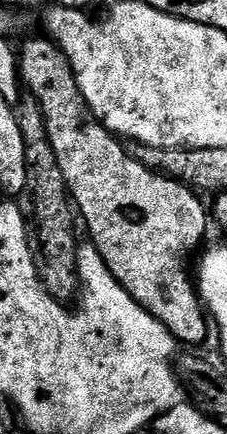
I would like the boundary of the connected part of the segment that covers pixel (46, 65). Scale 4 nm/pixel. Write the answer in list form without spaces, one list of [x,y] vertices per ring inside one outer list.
[[[41,37],[42,38],[34,38],[31,42],[24,43],[22,48],[20,46],[20,53],[17,55],[20,82],[29,93],[33,94],[34,99],[38,101],[40,108],[44,112],[48,136],[52,140],[52,148],[56,152],[56,160],[60,164],[60,172],[64,172],[66,189],[70,192],[73,205],[76,207],[81,221],[82,218],[86,221],[86,230],[90,233],[89,241],[98,249],[100,256],[104,260],[104,264],[112,272],[112,276],[115,280],[119,282],[153,318],[163,322],[179,343],[204,341],[206,338],[206,318],[208,322],[208,314],[204,309],[204,303],[196,289],[196,282],[192,277],[191,271],[190,274],[186,271],[186,257],[201,244],[202,237],[206,234],[206,214],[208,218],[208,206],[205,206],[205,204],[198,199],[201,198],[199,191],[191,190],[190,187],[186,186],[183,182],[177,182],[176,179],[169,178],[167,174],[160,174],[156,170],[150,170],[140,160],[136,160],[133,153],[128,152],[128,150],[122,147],[125,145],[90,113],[90,106],[84,100],[84,96],[80,92],[80,88],[74,79],[74,69],[70,67],[70,61],[66,59],[66,54],[58,46],[58,43],[51,40],[49,37]]]

